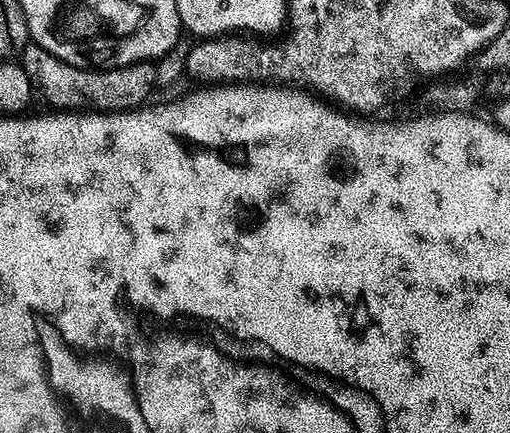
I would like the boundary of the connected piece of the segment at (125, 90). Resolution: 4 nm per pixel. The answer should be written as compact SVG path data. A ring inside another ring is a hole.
M33 41L27 43L25 49L22 50L20 62L24 73L28 73L30 78L30 86L35 92L38 91L51 103L51 108L57 109L62 113L111 113L113 111L132 111L147 102L146 99L154 91L154 86L158 83L158 71L153 62L141 61L142 63L130 63L134 61L126 61L123 67L107 66L105 69L97 67L77 67L76 65L68 65L68 61L64 61L60 57L56 57L52 53L48 53L48 49L44 49L39 43Z

